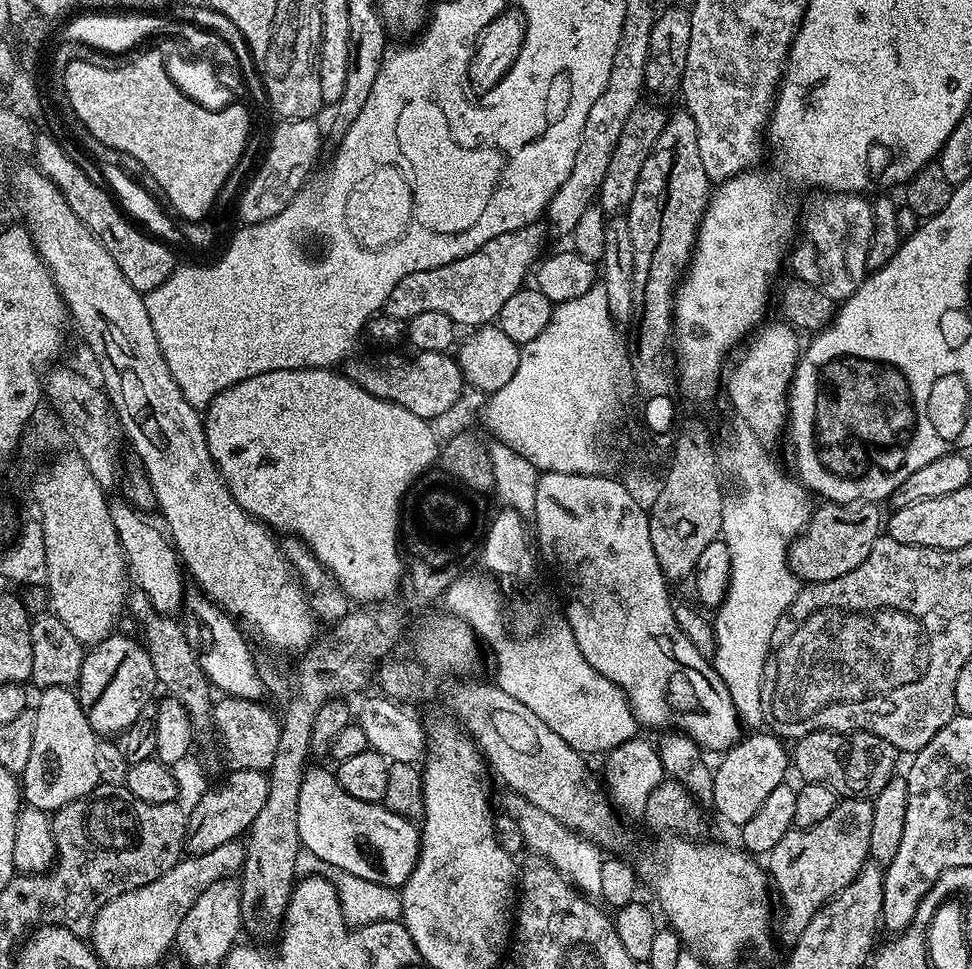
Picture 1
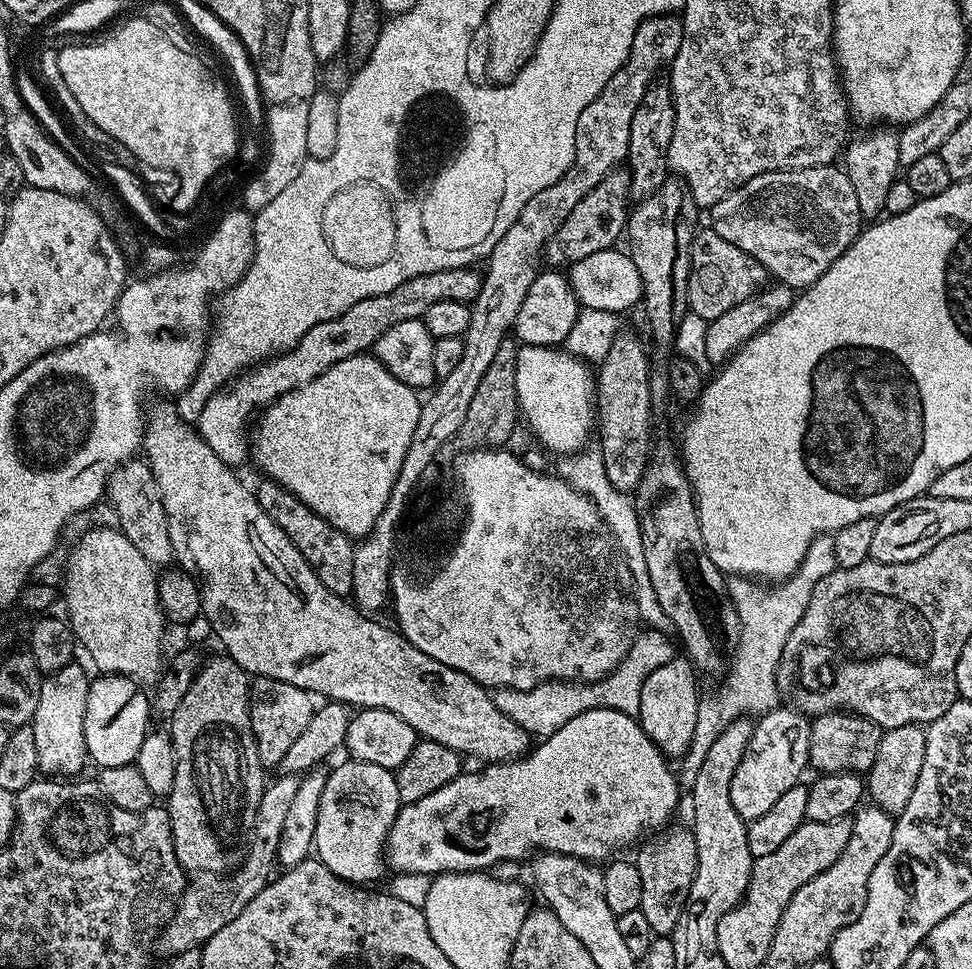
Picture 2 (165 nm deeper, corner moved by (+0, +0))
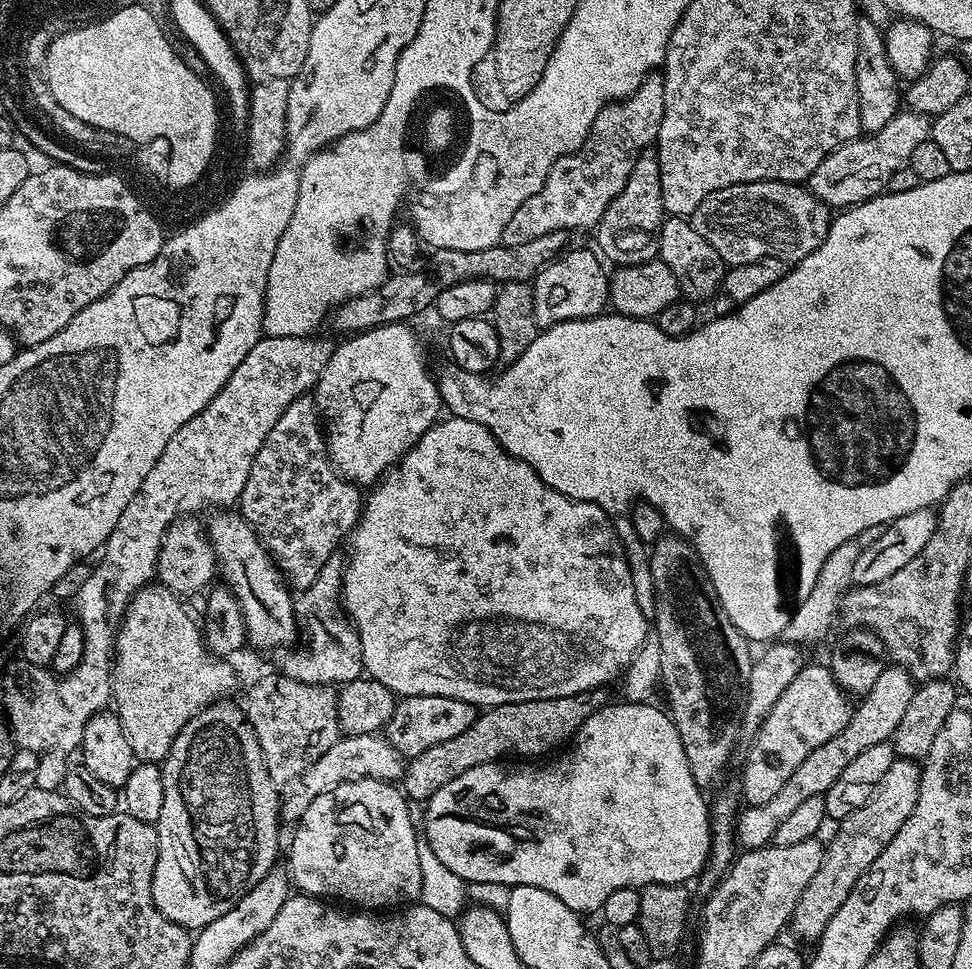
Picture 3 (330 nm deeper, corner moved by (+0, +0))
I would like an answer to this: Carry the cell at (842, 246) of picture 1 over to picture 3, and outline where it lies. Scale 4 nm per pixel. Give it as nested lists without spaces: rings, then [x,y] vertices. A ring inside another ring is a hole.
[[[763,180],[714,190],[714,194],[707,196],[698,210],[692,212],[690,221],[694,230],[714,246],[725,265],[758,262],[758,258],[782,258],[795,262],[806,258],[806,254],[814,254],[814,250],[822,246],[828,233],[830,209],[813,192],[809,192],[803,183],[787,184],[781,180]]]

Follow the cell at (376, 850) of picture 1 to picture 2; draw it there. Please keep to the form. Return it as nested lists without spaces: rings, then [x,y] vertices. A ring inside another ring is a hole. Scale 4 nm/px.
[[[591,708],[578,714],[578,718],[570,718],[570,722],[566,722],[566,726],[562,726],[562,730],[554,730],[554,734],[543,737],[537,744],[540,745],[537,748],[535,745],[531,751],[518,760],[509,760],[502,764],[488,764],[481,767],[484,768],[481,772],[465,771],[463,774],[455,776],[446,786],[434,790],[434,794],[426,794],[426,798],[418,798],[418,802],[403,805],[394,820],[394,826],[390,826],[386,845],[387,867],[393,873],[422,874],[435,878],[441,872],[483,872],[490,870],[495,864],[503,860],[524,862],[537,850],[541,853],[566,854],[589,862],[604,862],[615,857],[619,853],[616,852],[619,848],[630,847],[629,849],[631,849],[641,839],[639,836],[643,834],[644,828],[660,830],[671,821],[668,820],[671,816],[673,819],[682,795],[677,773],[674,771],[673,765],[672,768],[668,765],[671,764],[669,757],[665,756],[658,746],[650,740],[636,716],[619,712],[613,708]]]

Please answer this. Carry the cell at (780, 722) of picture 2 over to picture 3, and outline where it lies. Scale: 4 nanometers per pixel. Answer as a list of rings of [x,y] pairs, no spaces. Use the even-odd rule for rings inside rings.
[[[805,663],[803,670],[782,690],[782,698],[774,702],[774,710],[766,714],[762,726],[751,737],[748,757],[744,760],[744,773],[740,776],[740,792],[744,795],[743,803],[761,804],[770,802],[778,790],[782,790],[786,778],[798,770],[805,760],[806,754],[811,754],[822,746],[822,742],[830,742],[838,730],[842,730],[852,717],[853,701],[848,693],[843,692],[836,679],[832,677],[831,668],[823,663]]]

